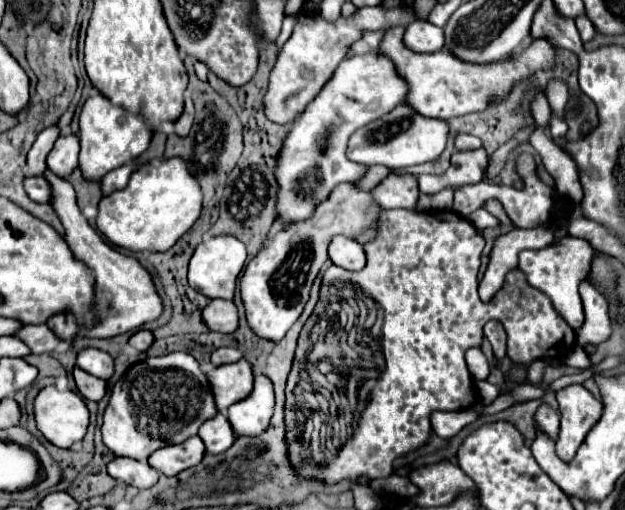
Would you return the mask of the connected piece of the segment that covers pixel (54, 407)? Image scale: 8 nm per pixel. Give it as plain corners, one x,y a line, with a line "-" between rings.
54,385
50,387
44,387
36,401
34,401
34,413
36,413
36,423
38,423
38,429
42,431
42,435
52,441
54,445
58,447
70,447
74,441
80,441
84,439
86,435
86,429
90,425
90,411
84,403
84,399
74,393
74,391
58,391

